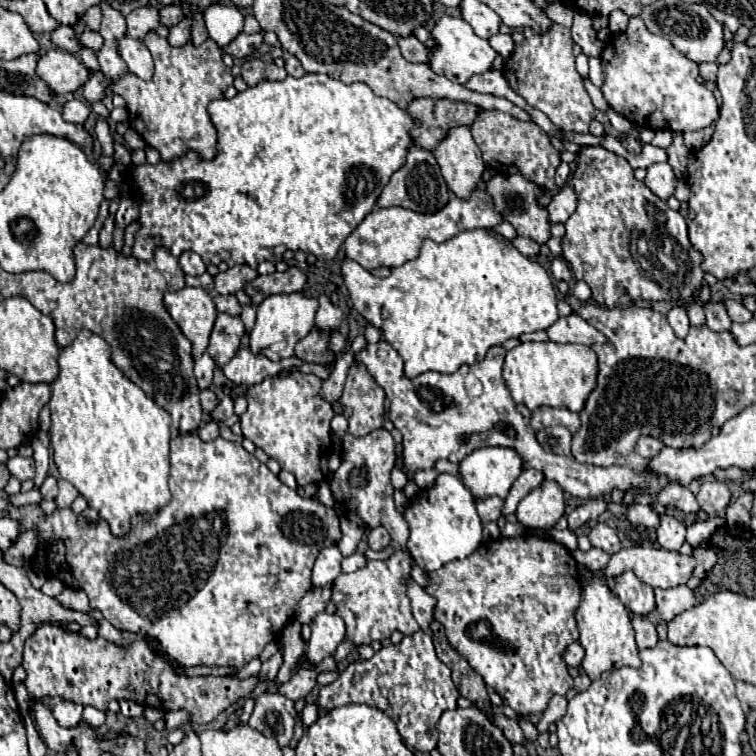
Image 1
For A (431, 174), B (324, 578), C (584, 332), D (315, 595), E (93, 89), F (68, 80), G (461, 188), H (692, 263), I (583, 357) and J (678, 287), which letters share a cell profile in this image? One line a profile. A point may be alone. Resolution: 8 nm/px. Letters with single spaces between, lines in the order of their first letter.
A
B
C
D
E
F
G
H J
I

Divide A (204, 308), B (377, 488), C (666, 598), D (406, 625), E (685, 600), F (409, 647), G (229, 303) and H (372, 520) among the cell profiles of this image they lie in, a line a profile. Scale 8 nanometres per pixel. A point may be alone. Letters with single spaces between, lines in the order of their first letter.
A
B H
C E
D
F
G

